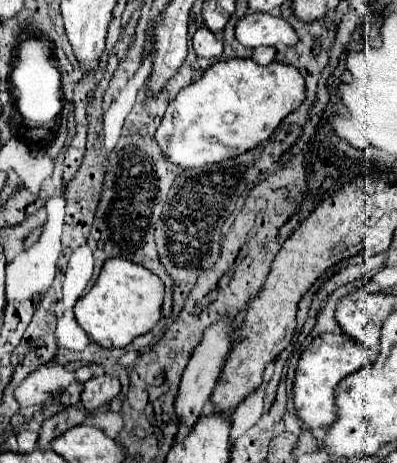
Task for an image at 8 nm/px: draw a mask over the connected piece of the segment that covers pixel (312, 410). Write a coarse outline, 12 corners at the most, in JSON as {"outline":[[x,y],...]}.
{"outline":[[345,334],[303,352],[293,404],[307,428],[335,420],[337,384],[373,358]]}

